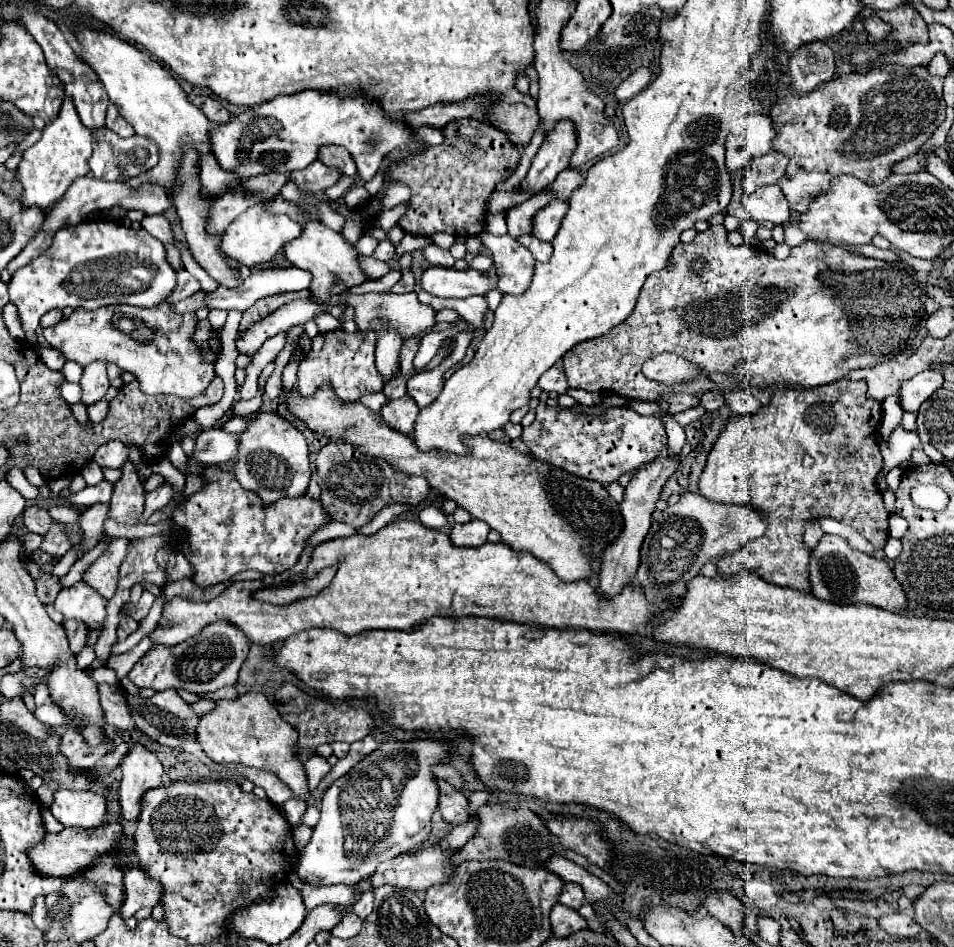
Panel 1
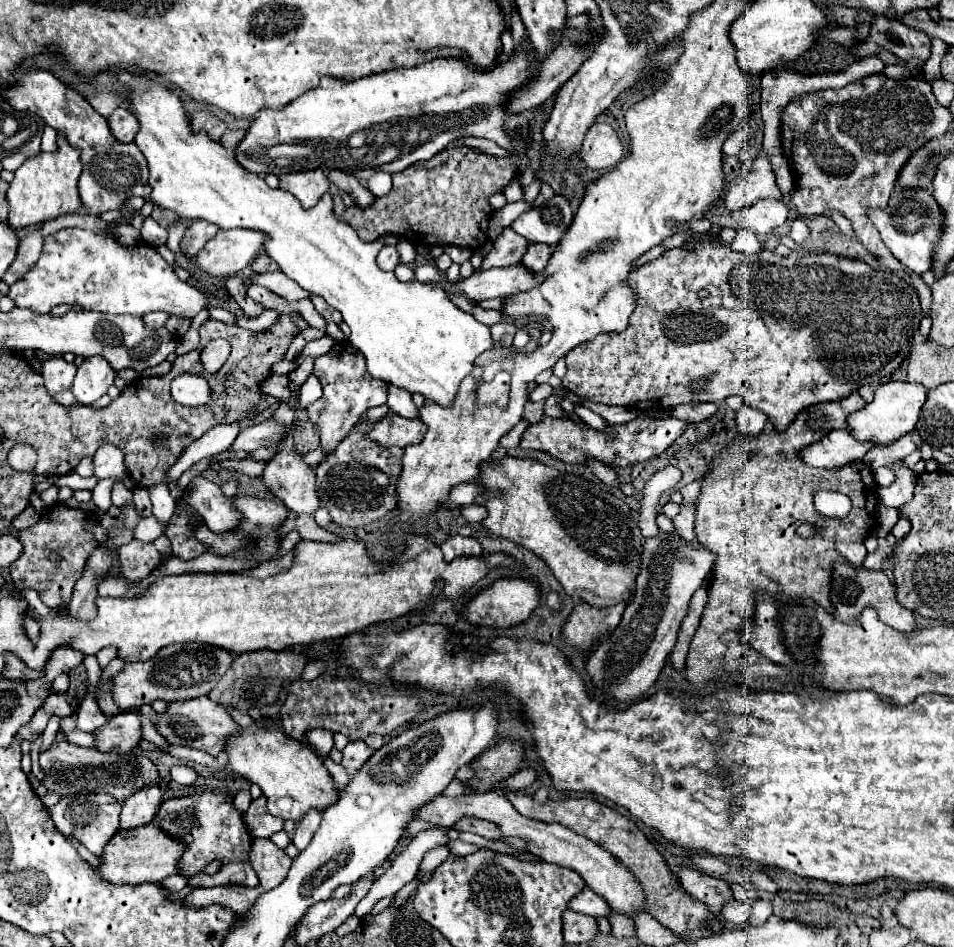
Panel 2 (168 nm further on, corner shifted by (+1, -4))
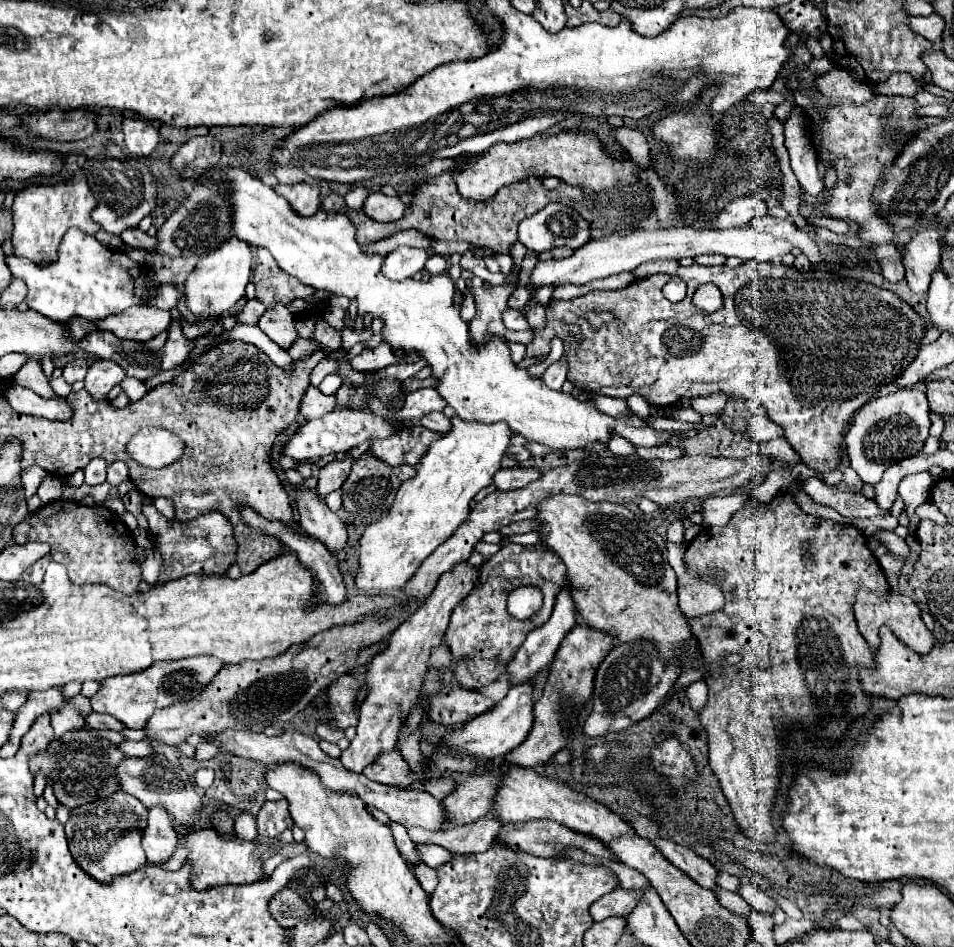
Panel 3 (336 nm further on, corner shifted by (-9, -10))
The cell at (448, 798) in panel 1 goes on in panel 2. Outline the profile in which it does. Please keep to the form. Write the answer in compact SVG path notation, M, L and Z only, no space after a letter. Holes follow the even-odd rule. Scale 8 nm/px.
M469 816L461 818L461 820L459 820L459 824L455 826L455 830L459 830L459 832L467 830L467 832L479 834L479 836L489 838L489 840L497 840L497 838L501 838L501 832L499 832L499 828L497 828L493 822L479 820L479 818L469 818Z

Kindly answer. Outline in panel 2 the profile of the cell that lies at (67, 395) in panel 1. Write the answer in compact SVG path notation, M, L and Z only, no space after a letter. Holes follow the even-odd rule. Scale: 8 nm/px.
M37 352L33 356L33 360L39 362L39 372L43 374L45 388L51 396L71 388L73 378L75 378L75 370L77 370L73 364L65 362L63 358L43 358Z

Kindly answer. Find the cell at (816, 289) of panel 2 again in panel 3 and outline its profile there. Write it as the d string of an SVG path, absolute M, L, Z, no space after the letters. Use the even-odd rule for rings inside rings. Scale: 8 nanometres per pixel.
M747 260L737 268L727 268L727 266L699 266L699 264L691 264L691 266L679 266L677 276L687 284L687 296L677 302L671 304L667 298L663 298L661 288L671 280L669 274L655 274L649 278L641 278L631 282L627 288L621 290L609 290L609 292L589 292L581 298L573 298L573 300L549 300L547 304L547 314L545 314L545 326L533 328L533 340L527 344L527 358L543 358L549 354L549 342L553 338L561 338L569 350L565 354L567 364L569 364L569 372L567 372L567 380L577 388L577 390L589 390L595 394L603 394L603 396L613 396L613 398L627 398L631 394L641 394L649 404L653 406L673 406L677 400L681 398L695 398L695 396L707 396L707 394L715 394L715 392L727 392L729 396L737 396L737 398L747 398L747 400L759 400L765 408L767 414L773 422L777 422L783 430L785 430L785 438L791 444L791 448L799 454L801 462L809 468L813 468L819 474L827 474L839 468L841 458L843 458L843 432L849 426L851 416L863 406L867 404L873 394L877 394L879 386L887 386L891 382L895 382L899 378L899 374L903 374L903 370L913 362L913 358L917 356L917 350L921 346L921 338L925 334L925 324L923 318L909 306L905 304L901 298L897 298L893 292L877 288L873 284L867 282L859 282L853 278L843 278L843 276L835 276L831 272L825 270L809 270L809 272L799 272L795 268L787 268L783 264L771 264L771 262L755 262L755 260ZM705 282L713 282L721 294L723 294L723 306L713 312L713 314L705 314L703 310L695 308L691 302L693 292L697 290L699 284ZM585 310L587 312L613 312L613 322L603 324L601 328L593 328L587 320L585 320ZM571 324L577 324L581 328L581 340L577 342L575 334L571 332Z

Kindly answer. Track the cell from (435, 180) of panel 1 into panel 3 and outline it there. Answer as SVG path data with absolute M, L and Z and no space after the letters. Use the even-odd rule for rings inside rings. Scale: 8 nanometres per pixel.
M455 170L443 172L443 174L427 180L425 184L421 184L417 188L417 192L413 194L411 210L397 222L379 224L379 222L367 218L367 214L363 210L347 210L343 198L337 192L329 192L327 198L323 198L321 210L337 210L337 212L347 214L351 218L351 222L355 224L355 228L357 228L355 240L359 242L359 246L377 242L381 238L387 238L387 236L399 232L399 230L415 228L415 230L423 232L425 236L429 236L433 240L463 240L463 242L471 242L479 248L489 248L493 252L509 254L511 246L517 242L519 222L523 218L535 214L535 212L547 206L549 202L559 199L557 192L554 190L545 190L545 186L541 184L539 178L525 178L521 182L503 186L503 190L499 190L487 202L471 202L471 200L463 198L457 192L457 186L453 182L453 172Z

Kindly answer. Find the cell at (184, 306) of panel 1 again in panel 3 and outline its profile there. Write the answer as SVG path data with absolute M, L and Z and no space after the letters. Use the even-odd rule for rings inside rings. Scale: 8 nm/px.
M133 306L123 314L95 322L101 330L111 330L119 338L149 340L169 328L171 314L167 310L151 310L149 306Z

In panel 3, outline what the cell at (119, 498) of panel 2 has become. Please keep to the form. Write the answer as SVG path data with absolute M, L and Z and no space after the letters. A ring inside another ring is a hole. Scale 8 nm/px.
M153 504L143 506L143 514L149 520L149 528L151 528L151 536L155 538L155 546L163 556L163 568L159 574L161 584L171 578L181 578L185 574L223 576L227 572L227 568L235 562L235 554L237 554L235 530L223 514L209 512L191 522L167 520L163 514L159 514L155 510ZM177 564L183 564L187 568L187 572L173 572L173 566L177 566Z

